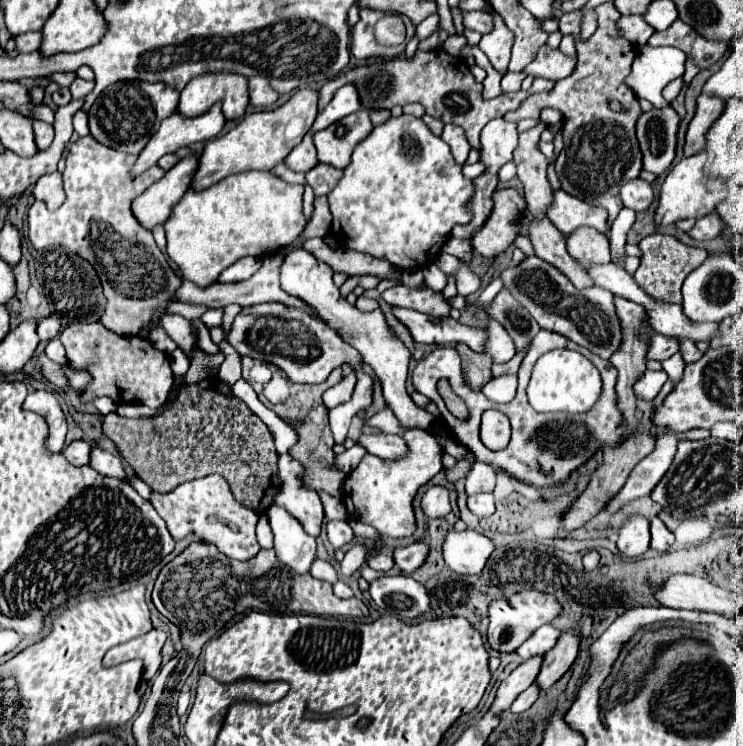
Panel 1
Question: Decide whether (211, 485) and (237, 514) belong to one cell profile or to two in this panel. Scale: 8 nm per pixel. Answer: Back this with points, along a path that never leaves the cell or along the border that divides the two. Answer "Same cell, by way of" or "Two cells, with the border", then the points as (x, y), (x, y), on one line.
Same cell, by way of (238, 513)

